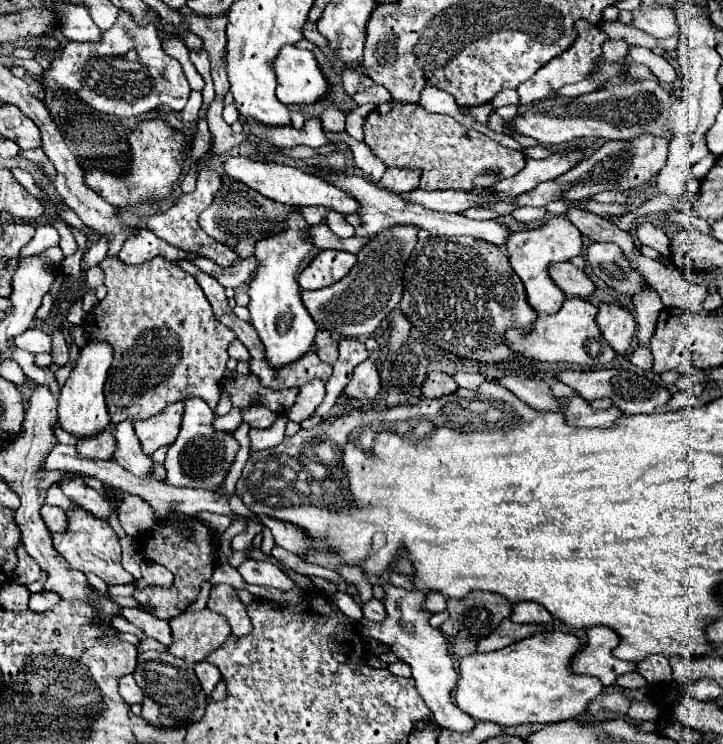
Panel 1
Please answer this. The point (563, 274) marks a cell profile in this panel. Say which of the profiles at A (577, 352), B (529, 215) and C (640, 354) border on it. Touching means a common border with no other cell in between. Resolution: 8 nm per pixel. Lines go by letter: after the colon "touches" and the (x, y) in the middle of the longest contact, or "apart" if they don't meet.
A: touches (577, 296)
B: apart
C: apart

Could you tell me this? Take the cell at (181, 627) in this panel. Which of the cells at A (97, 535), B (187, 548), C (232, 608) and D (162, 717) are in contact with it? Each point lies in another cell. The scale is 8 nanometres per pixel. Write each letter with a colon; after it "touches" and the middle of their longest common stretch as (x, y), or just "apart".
A: apart
B: touches (177, 614)
C: touches (223, 616)
D: touches (179, 657)

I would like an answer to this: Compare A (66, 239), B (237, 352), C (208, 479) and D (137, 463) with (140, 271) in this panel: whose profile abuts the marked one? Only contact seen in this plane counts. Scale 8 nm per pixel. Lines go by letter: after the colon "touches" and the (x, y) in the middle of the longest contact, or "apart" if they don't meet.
A: apart
B: touches (229, 345)
C: touches (203, 400)
D: touches (123, 420)

